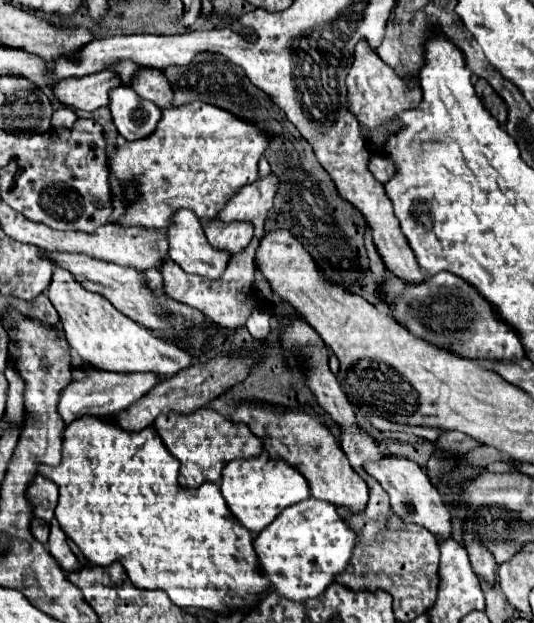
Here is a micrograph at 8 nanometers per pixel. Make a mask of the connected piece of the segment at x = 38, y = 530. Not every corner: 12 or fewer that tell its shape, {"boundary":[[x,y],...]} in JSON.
{"boundary":[[32,519],[32,535],[40,543],[48,543],[50,525],[42,519]]}

